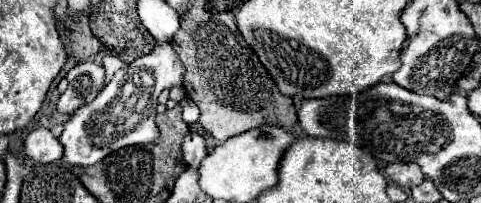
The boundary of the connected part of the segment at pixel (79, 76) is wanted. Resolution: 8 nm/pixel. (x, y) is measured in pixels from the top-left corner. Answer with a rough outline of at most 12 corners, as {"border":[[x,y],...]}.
{"border":[[78,63],[66,75],[68,89],[56,109],[64,115],[96,99],[104,67]]}

